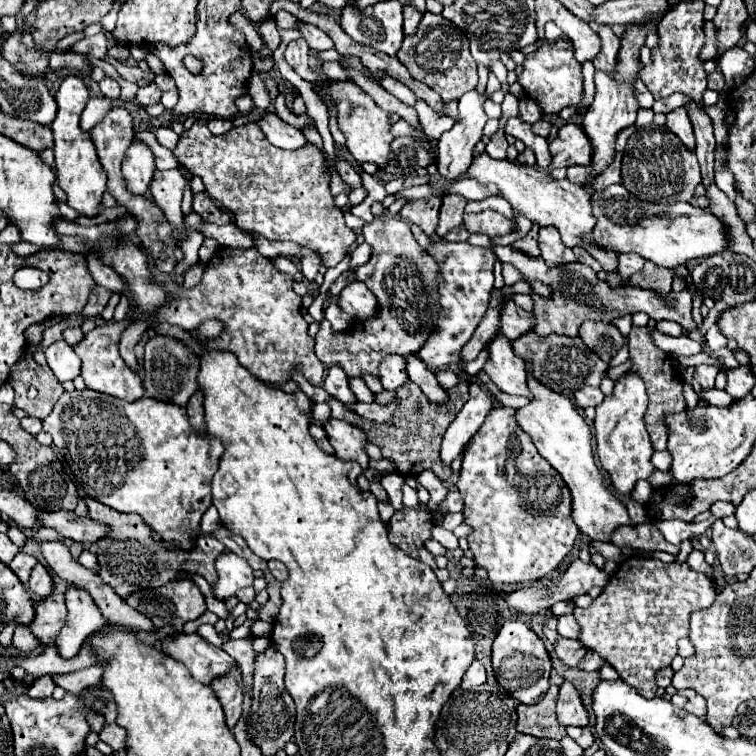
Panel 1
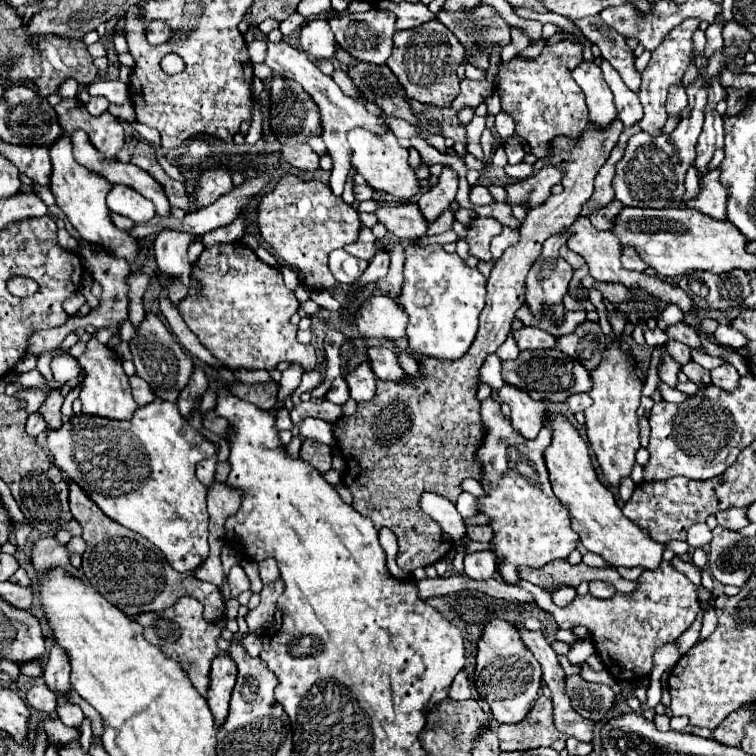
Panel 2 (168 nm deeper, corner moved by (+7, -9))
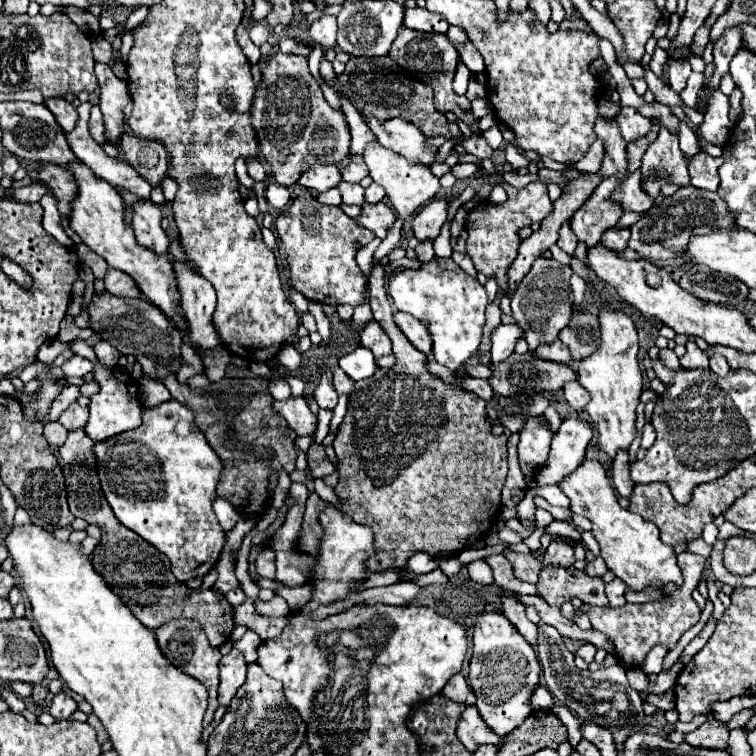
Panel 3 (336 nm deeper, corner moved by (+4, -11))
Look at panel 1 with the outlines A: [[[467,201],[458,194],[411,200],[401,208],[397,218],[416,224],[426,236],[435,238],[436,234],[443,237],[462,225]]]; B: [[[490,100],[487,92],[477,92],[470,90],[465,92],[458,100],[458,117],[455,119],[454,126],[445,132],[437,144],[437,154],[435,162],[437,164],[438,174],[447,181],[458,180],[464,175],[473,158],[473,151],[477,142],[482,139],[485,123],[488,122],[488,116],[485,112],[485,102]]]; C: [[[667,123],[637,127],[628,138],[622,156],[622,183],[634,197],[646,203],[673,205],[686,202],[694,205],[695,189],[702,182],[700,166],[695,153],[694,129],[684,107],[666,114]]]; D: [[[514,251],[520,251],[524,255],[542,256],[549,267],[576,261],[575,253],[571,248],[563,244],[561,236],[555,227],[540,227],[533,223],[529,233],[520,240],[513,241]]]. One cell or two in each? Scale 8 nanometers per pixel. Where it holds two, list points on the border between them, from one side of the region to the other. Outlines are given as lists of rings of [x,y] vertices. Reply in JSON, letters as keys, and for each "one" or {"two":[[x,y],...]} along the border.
{"A":{"two":[[442,198],[435,229],[436,233]]},"B":"one","C":{"two":[[664,126],[679,140],[693,153]]},"D":{"two":[[540,227],[537,231],[537,244],[540,255]]}}

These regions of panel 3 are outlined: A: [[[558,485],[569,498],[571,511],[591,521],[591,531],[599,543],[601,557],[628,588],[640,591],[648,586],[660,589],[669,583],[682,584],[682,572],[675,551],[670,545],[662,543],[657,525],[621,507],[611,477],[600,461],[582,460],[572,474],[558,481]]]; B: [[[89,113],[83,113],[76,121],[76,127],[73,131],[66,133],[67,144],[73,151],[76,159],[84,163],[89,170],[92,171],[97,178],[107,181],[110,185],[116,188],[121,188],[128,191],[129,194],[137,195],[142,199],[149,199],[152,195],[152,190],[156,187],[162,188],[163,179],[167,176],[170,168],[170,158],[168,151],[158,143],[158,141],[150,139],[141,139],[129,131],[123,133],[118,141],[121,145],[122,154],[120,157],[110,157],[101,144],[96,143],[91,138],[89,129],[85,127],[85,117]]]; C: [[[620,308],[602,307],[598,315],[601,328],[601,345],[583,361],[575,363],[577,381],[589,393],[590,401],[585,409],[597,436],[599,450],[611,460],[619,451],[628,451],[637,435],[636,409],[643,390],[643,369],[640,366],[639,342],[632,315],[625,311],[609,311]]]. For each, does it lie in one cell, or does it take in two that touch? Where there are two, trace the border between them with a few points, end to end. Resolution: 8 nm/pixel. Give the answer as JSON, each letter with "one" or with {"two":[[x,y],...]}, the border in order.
{"A":"one","B":{"two":[[122,156],[138,174],[154,187]]},"C":"one"}

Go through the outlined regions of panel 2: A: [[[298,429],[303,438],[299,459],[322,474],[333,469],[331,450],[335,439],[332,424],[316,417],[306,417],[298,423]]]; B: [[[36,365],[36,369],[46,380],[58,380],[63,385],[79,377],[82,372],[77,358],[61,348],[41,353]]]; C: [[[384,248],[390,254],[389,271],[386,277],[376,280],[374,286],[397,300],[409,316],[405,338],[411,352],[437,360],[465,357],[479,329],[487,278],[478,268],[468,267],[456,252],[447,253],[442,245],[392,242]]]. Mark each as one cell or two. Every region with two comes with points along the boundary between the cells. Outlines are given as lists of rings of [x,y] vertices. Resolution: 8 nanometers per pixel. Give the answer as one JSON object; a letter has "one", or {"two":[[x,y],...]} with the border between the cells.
{"A":{"two":[[303,438],[313,439],[319,443],[328,444],[331,447]]},"B":{"two":[[69,354],[56,354],[50,360],[50,371],[53,378]]},"C":{"two":[[404,245],[402,283],[397,299]]}}

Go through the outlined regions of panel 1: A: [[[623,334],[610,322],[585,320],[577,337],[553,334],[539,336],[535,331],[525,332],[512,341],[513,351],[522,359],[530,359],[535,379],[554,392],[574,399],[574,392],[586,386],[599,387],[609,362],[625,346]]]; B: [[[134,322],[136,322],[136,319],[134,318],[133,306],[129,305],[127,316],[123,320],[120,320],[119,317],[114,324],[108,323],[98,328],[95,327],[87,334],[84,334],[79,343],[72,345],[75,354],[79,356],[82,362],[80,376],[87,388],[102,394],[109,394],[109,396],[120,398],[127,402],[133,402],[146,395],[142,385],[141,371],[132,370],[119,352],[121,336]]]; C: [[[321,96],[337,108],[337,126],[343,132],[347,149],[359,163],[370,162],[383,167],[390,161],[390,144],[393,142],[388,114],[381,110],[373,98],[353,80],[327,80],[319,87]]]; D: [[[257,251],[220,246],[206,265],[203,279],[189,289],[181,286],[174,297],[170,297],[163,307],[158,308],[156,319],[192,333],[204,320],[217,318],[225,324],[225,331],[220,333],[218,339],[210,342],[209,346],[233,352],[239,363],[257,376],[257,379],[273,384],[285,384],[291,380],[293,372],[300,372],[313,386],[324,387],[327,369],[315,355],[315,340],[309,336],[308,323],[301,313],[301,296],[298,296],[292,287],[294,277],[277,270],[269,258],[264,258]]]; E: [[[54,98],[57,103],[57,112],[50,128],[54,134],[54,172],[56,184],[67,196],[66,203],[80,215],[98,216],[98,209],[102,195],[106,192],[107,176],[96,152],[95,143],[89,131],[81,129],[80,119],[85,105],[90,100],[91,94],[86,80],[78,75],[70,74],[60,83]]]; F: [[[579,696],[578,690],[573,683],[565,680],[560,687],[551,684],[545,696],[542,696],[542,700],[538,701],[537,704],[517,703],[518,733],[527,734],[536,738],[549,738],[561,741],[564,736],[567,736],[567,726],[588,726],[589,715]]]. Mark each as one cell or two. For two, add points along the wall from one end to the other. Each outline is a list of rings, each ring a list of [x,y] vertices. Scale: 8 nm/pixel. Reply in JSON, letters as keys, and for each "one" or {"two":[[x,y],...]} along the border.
{"A":{"two":[[578,335],[600,359],[608,363]]},"B":"one","C":"one","D":"one","E":"one","F":{"two":[[560,687],[555,703],[555,714],[557,720],[566,726]]}}

